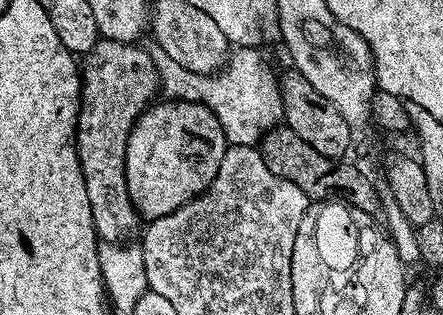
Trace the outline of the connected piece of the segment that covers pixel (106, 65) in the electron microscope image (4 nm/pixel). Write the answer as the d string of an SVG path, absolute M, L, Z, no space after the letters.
M99 39L81 60L83 88L79 91L79 117L75 126L75 149L85 178L85 191L89 193L89 210L93 210L95 235L102 242L121 244L140 231L141 217L129 198L125 182L125 146L139 115L156 99L159 88L159 71L144 47L138 43Z

